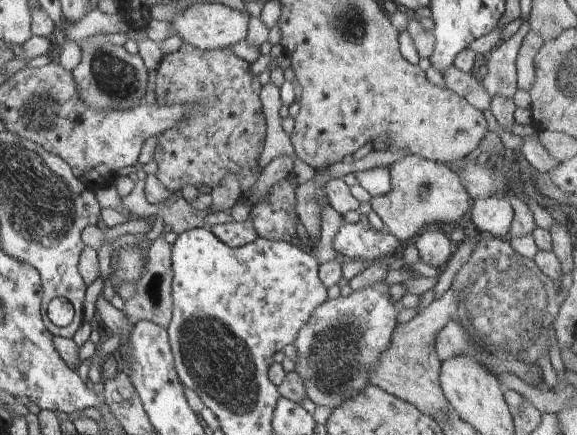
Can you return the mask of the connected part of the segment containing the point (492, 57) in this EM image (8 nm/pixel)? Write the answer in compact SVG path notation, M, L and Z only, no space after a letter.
M528 18L520 19L522 20L515 34L500 40L490 50L485 63L487 73L480 82L490 98L499 95L511 99L517 90L515 59L524 35L529 31Z

